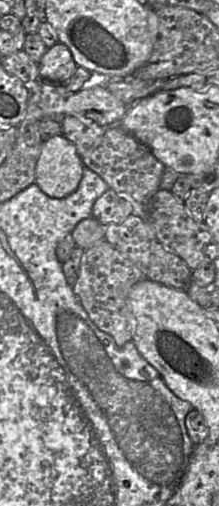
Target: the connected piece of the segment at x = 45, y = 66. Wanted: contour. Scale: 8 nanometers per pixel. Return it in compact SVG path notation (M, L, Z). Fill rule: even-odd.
M57 42L48 48L38 63L39 81L64 84L75 72L78 65L68 47Z

